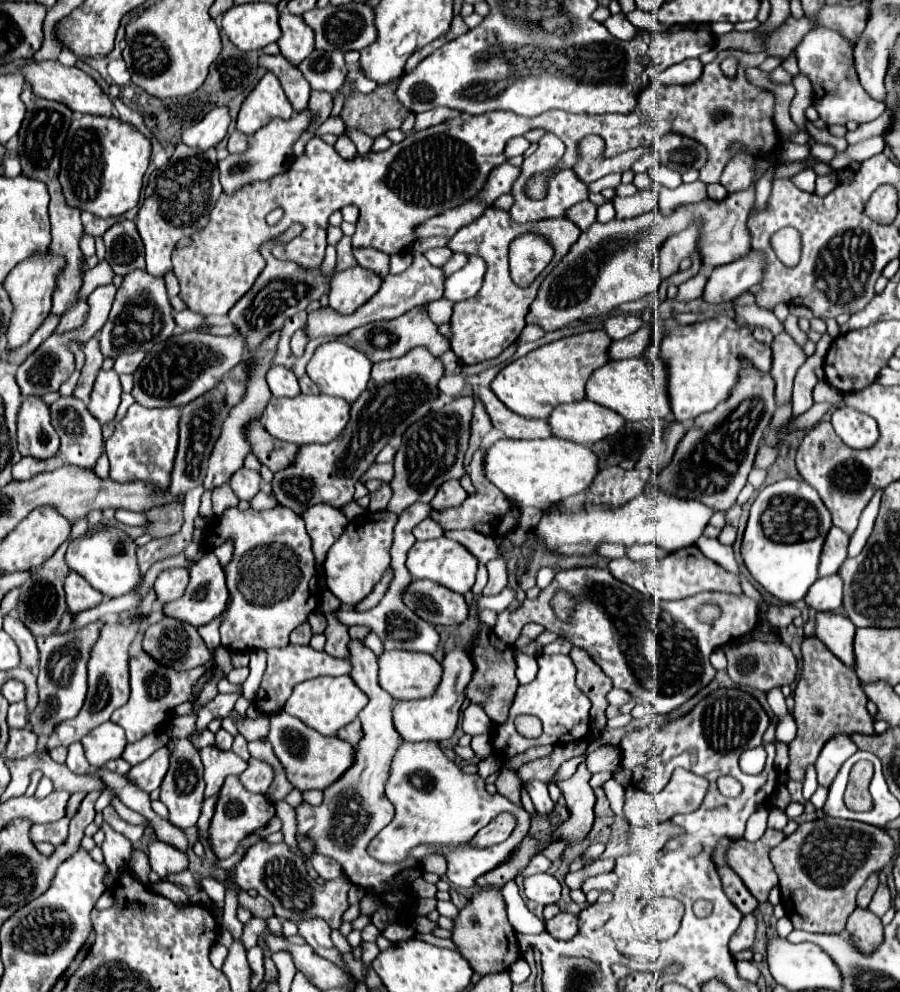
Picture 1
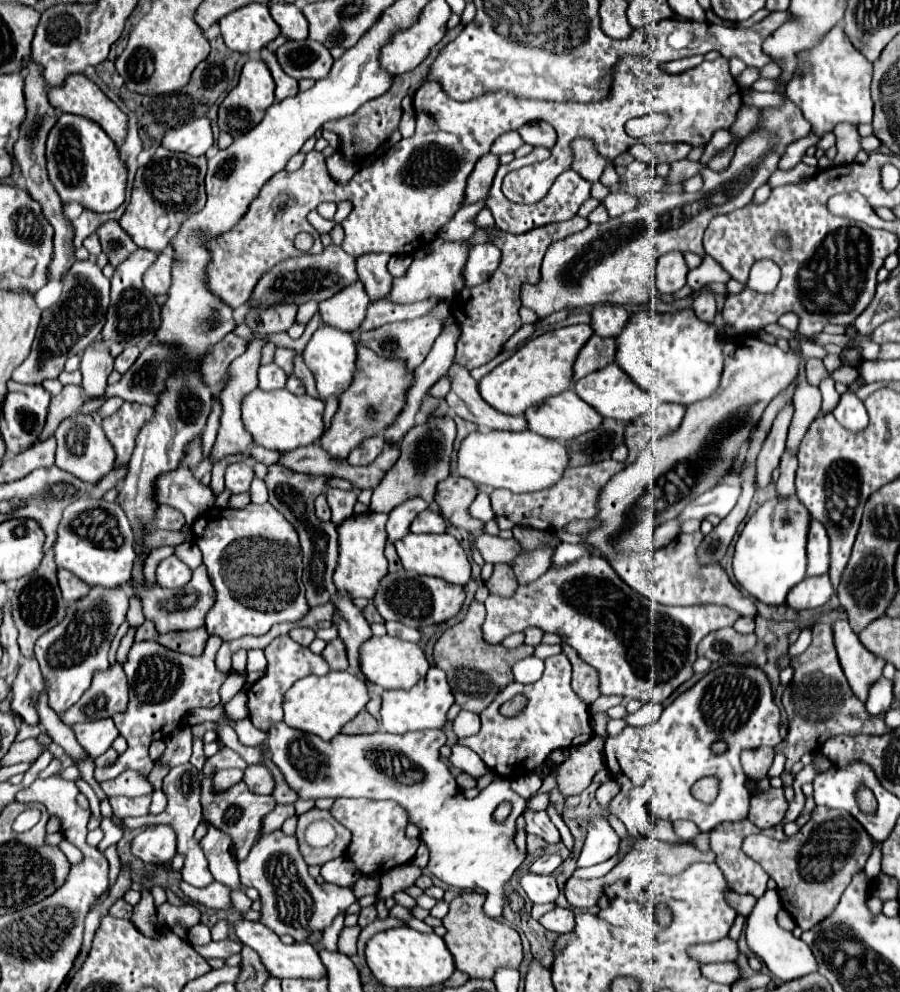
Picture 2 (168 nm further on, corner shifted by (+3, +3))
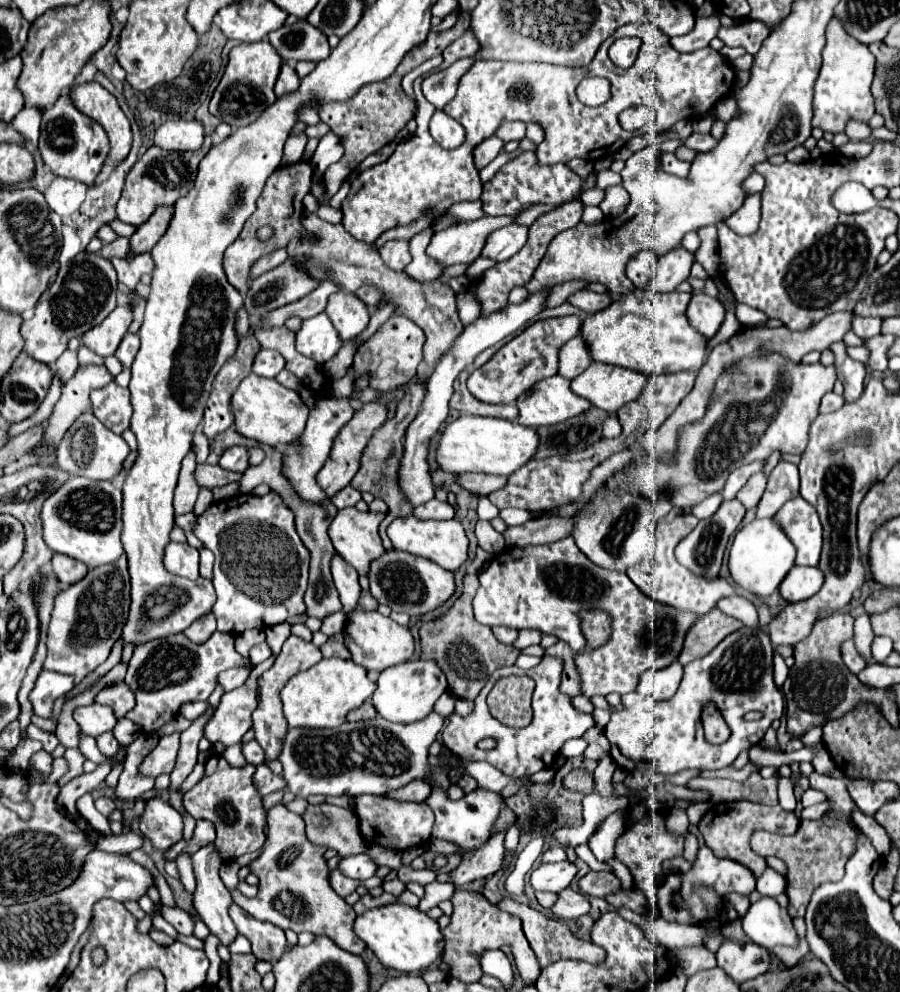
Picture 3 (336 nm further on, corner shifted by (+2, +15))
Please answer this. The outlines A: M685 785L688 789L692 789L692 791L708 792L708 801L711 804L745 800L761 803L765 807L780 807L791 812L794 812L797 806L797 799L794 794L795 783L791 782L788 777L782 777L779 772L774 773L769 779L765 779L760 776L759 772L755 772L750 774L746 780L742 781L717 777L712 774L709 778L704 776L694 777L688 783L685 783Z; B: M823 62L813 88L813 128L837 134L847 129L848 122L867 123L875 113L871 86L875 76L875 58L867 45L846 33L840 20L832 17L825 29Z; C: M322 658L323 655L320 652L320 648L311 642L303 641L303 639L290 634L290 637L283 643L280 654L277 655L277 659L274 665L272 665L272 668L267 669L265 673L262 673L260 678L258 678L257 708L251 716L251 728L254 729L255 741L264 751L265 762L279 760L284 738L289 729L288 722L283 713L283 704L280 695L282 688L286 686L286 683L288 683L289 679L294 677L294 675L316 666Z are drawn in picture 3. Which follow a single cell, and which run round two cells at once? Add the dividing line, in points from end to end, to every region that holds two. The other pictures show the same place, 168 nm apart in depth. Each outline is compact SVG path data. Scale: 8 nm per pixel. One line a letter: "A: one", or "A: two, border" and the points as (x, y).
A: two, border (781, 775), (777, 780), (778, 806)
B: one
C: one

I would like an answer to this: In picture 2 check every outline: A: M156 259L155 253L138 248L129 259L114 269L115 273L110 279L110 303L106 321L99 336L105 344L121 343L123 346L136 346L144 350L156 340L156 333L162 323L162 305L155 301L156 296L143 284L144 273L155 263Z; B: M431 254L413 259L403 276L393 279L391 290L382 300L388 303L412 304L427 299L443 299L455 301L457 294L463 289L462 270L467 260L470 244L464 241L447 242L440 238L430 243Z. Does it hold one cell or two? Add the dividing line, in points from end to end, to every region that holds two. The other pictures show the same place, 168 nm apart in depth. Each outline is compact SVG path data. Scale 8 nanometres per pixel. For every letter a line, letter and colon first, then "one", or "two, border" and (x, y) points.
A: one
B: one

